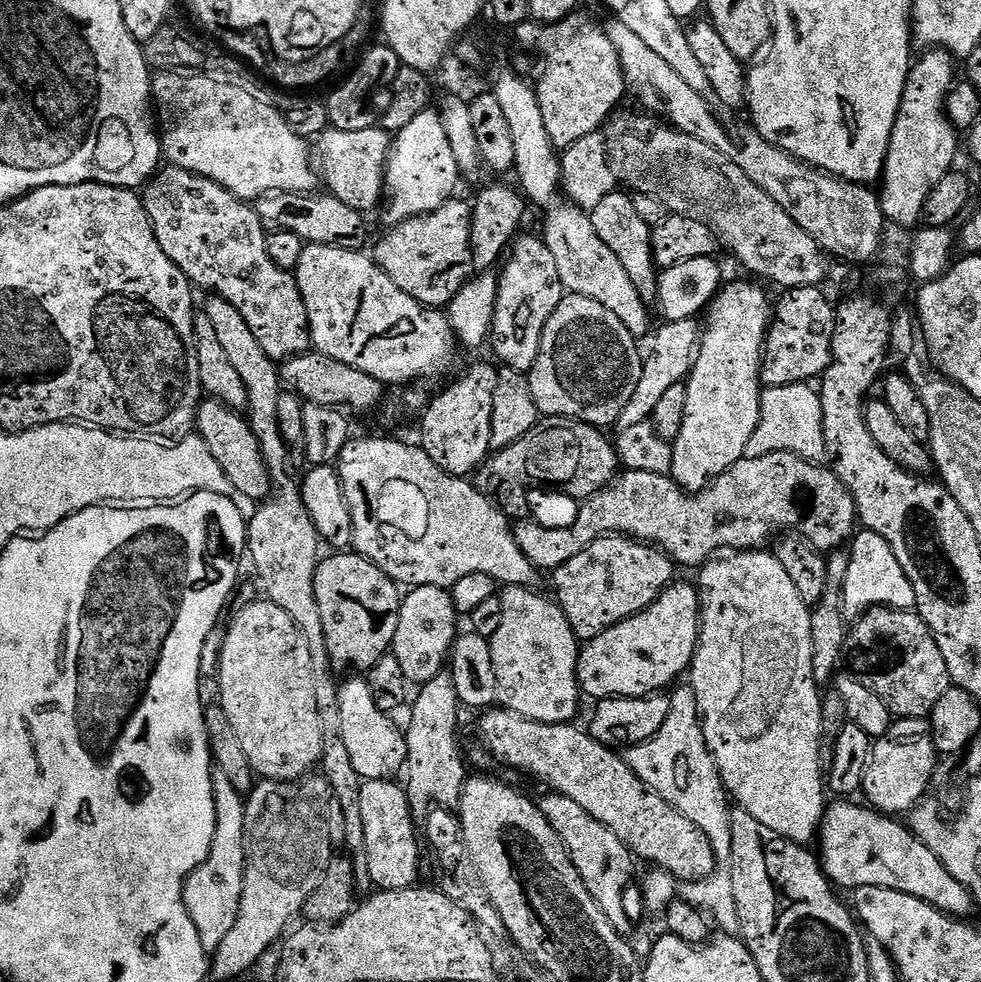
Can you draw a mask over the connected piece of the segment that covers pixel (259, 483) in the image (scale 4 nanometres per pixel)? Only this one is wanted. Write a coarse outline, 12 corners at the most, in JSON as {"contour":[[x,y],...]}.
{"contour":[[215,398],[196,410],[203,438],[234,490],[260,502],[270,473],[254,430]]}

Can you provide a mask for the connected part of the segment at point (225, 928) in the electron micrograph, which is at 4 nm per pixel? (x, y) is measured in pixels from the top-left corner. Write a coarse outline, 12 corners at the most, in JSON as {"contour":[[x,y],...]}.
{"contour":[[219,789],[212,855],[184,882],[205,949],[234,926],[244,805]]}

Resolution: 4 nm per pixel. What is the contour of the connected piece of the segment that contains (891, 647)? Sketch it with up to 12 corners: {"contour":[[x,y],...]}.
{"contour":[[870,608],[843,659],[893,717],[931,717],[953,687],[915,610]]}

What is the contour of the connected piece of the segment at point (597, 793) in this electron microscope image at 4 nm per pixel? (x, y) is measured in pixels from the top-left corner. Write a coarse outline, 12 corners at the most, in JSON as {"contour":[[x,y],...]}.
{"contour":[[496,706],[480,740],[637,861],[704,882],[710,838],[575,723]]}

